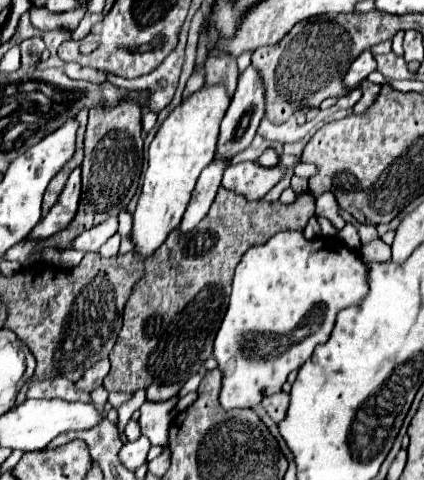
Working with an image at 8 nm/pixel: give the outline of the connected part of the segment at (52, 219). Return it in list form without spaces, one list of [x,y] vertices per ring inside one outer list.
[[[78,166],[68,182],[64,192],[60,194],[58,202],[52,206],[50,214],[38,222],[38,226],[34,226],[34,230],[30,232],[32,238],[48,238],[60,230],[64,230],[76,216],[78,212],[78,204],[80,204],[80,194],[82,194],[82,168]]]

